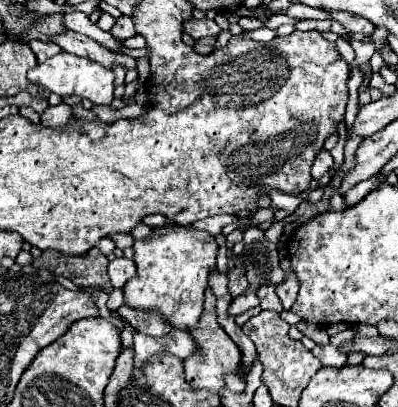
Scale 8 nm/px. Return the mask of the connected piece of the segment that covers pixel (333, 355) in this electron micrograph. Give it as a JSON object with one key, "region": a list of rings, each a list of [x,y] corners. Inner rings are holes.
{"region":[[[332,344],[328,346],[314,346],[312,354],[322,362],[322,366],[332,366],[332,368],[342,368],[346,364],[346,358],[342,352],[338,352]]]}

